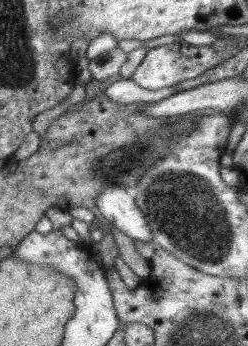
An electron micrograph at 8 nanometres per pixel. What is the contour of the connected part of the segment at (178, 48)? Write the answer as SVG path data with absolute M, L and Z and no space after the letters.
M173 42L151 48L144 53L141 63L129 77L137 85L149 91L175 86L179 81L193 79L200 73L222 63L223 56L218 55L210 45L191 46L185 42Z

